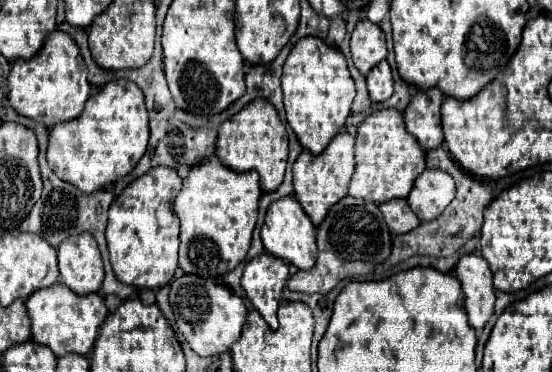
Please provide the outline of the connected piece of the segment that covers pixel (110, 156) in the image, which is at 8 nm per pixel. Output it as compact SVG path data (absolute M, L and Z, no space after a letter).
M110 81L86 101L82 115L74 121L56 123L50 131L48 165L82 193L104 189L128 175L148 145L148 111L144 95L132 81Z

